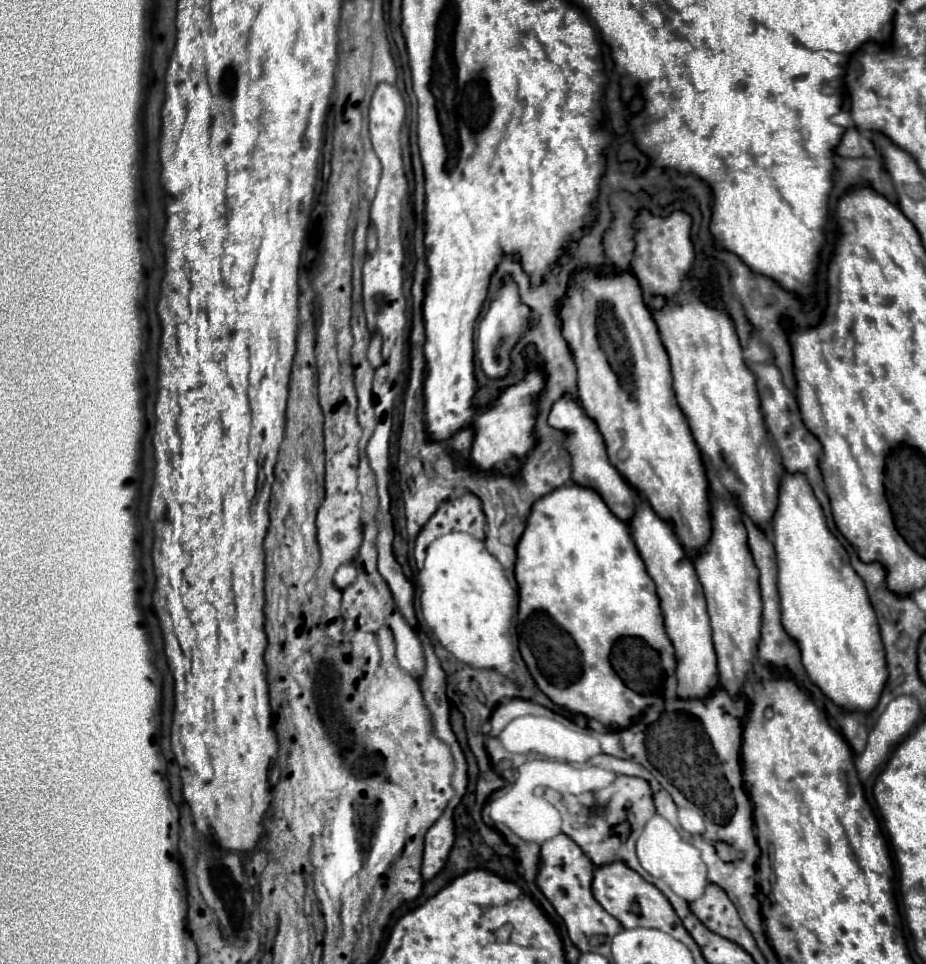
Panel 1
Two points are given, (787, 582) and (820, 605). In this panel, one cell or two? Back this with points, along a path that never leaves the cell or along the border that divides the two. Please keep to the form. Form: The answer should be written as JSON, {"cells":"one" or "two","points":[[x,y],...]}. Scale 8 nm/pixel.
{"cells":"one","points":[[805,589]]}

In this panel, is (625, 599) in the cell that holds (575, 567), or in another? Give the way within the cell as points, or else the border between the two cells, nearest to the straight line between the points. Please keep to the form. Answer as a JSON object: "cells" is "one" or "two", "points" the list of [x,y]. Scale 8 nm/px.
{"cells":"one","points":[[598,588],[607,594]]}

